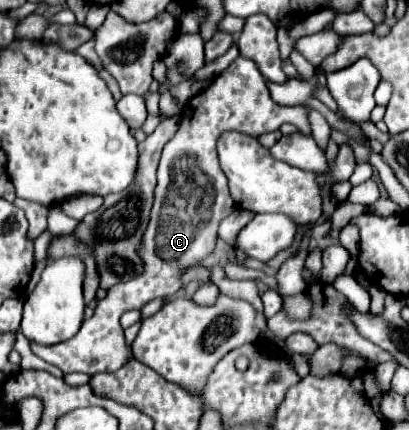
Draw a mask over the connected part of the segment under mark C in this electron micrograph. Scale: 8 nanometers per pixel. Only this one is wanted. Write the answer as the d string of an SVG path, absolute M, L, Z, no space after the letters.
M237 57L221 75L213 79L207 89L197 93L183 107L179 131L163 149L151 217L141 245L137 247L137 255L143 261L143 273L131 281L113 285L107 297L97 303L95 315L83 321L81 331L73 339L53 347L37 347L31 343L33 353L43 361L59 367L63 373L81 371L95 375L121 369L125 361L133 357L131 349L125 345L125 337L119 325L121 315L129 309L141 309L157 297L165 299L179 293L179 289L183 289L183 273L213 253L219 223L235 211L235 203L227 189L227 177L221 171L217 159L217 139L225 131L241 131L259 137L269 131L279 131L283 123L293 123L303 133L311 135L307 109L301 105L277 105L271 99L257 65L251 59Z

